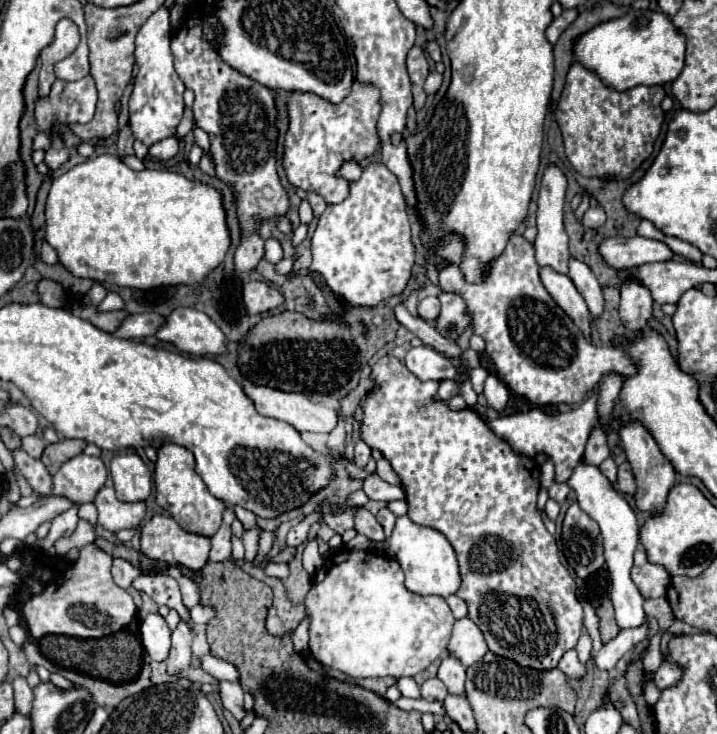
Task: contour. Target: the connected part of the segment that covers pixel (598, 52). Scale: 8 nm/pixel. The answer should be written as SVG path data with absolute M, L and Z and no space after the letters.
M631 8L625 16L601 22L575 38L573 60L595 72L605 86L625 92L639 84L655 86L673 82L685 64L685 42L667 14Z

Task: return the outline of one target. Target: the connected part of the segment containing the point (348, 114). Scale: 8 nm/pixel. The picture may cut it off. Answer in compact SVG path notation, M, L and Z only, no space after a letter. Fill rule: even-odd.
M353 80L349 94L339 102L333 104L317 94L311 92L289 92L287 100L289 108L289 128L285 134L285 148L283 148L283 168L289 178L289 182L297 188L303 188L307 192L317 192L323 196L327 204L339 204L349 196L349 182L341 178L337 172L345 162L357 162L375 156L381 150L381 140L377 134L377 118L381 114L381 100L379 90L373 84L361 84L359 80Z

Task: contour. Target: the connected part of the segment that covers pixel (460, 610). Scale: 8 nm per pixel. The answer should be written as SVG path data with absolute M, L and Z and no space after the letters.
M447 596L445 598L445 602L449 604L449 608L451 608L451 612L453 612L453 616L459 620L459 618L465 618L467 616L467 604L459 598L459 596Z

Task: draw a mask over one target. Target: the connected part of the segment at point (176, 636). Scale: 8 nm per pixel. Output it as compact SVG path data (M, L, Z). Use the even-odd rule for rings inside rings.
M179 622L179 626L171 634L171 638L173 638L171 654L165 662L167 662L167 674L175 676L175 674L181 674L183 670L187 670L191 666L191 660L193 660L193 654L191 654L193 632L189 630L189 626L185 622Z

